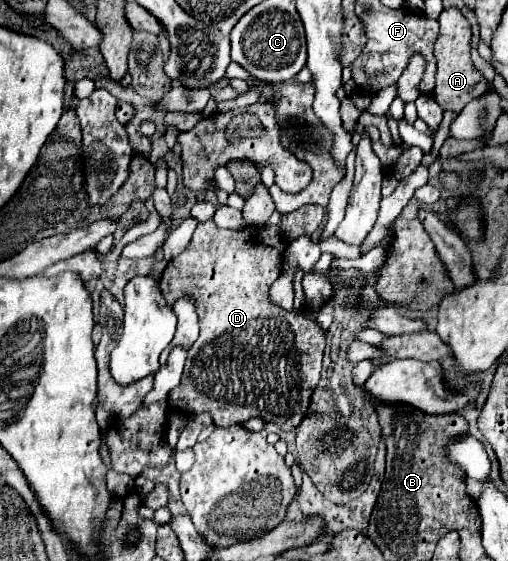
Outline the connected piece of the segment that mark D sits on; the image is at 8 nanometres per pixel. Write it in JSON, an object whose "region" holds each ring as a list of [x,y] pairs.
{"region":[[[305,205],[299,207],[297,211],[291,211],[291,213],[287,213],[287,215],[281,215],[279,225],[275,225],[275,227],[243,227],[243,229],[239,229],[239,231],[219,229],[219,227],[215,227],[213,219],[209,219],[209,221],[197,225],[197,229],[195,229],[195,233],[193,233],[193,237],[191,237],[187,249],[185,249],[181,255],[177,255],[175,259],[171,259],[171,261],[167,263],[167,269],[163,271],[161,281],[159,281],[163,297],[167,299],[169,305],[173,305],[173,301],[179,299],[179,295],[187,295],[187,293],[189,293],[191,297],[195,297],[195,307],[197,307],[199,325],[201,325],[201,333],[199,333],[197,341],[195,341],[195,343],[191,345],[191,349],[189,349],[189,357],[187,357],[187,363],[185,363],[183,379],[181,379],[181,383],[169,393],[169,405],[171,405],[171,407],[175,407],[175,409],[179,409],[181,413],[187,413],[187,415],[197,415],[197,413],[209,411],[211,417],[213,417],[213,421],[215,421],[219,427],[223,427],[223,425],[235,425],[237,421],[247,421],[247,419],[253,419],[253,417],[261,417],[261,419],[265,419],[267,423],[273,421],[281,431],[293,431],[293,429],[297,429],[297,425],[299,425],[299,423],[303,421],[303,417],[307,415],[307,409],[309,409],[309,403],[311,403],[311,393],[313,393],[313,389],[315,389],[315,385],[317,385],[317,381],[319,381],[321,359],[323,359],[323,349],[325,349],[327,331],[325,331],[317,321],[309,319],[309,317],[305,315],[305,311],[295,311],[295,309],[293,309],[293,311],[285,311],[285,309],[281,309],[279,305],[275,305],[275,303],[271,301],[271,297],[269,297],[269,287],[273,285],[273,281],[275,281],[275,279],[279,277],[279,273],[281,273],[281,259],[283,259],[283,253],[285,253],[289,241],[293,241],[293,239],[297,239],[297,237],[301,237],[301,235],[311,235],[311,233],[319,227],[323,213],[325,213],[325,209],[319,205]]]}

